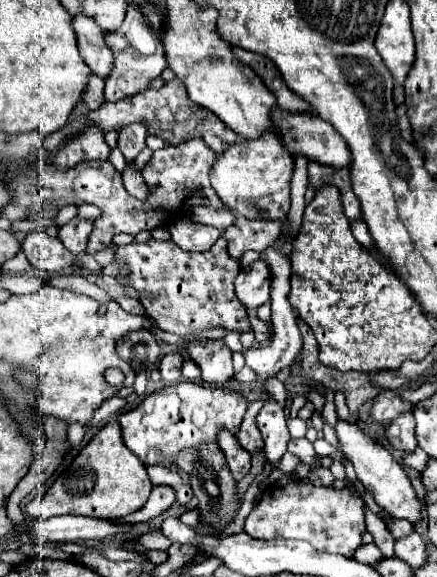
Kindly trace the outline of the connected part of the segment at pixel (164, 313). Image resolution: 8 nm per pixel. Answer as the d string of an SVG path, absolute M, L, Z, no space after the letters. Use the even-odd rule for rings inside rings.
M221 235L215 245L205 253L189 253L181 251L173 241L147 241L147 243L131 243L125 247L113 247L113 261L123 263L129 271L125 283L131 285L139 293L139 301L145 307L147 315L161 327L163 331L175 335L193 335L211 327L225 327L227 331L249 331L247 309L237 301L233 293L233 281L239 273L239 261L229 259L227 255L227 239Z

